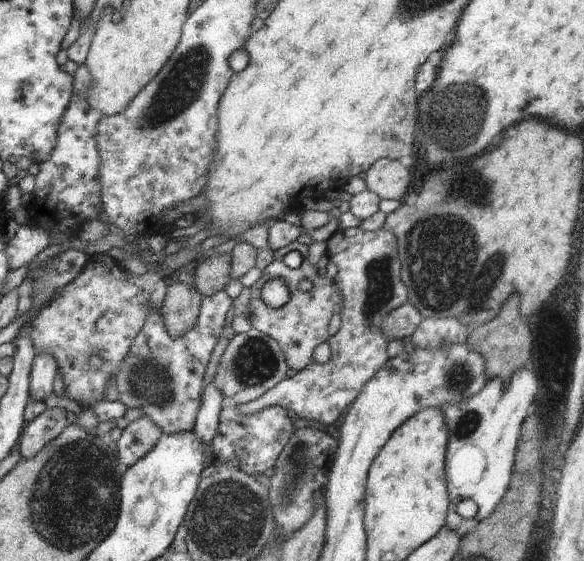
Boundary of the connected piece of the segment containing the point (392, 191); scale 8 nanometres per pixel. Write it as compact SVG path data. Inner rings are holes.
M379 159L366 172L367 189L380 199L403 201L405 194L411 191L413 170L408 162Z

